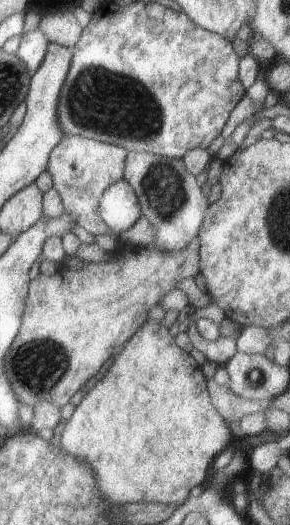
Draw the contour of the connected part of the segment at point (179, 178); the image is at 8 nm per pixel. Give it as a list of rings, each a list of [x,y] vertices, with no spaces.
[[[129,152],[124,162],[124,176],[138,197],[143,215],[156,232],[154,244],[162,252],[180,252],[197,238],[209,208],[209,200],[194,174],[186,170],[184,159],[164,158],[147,152]]]

